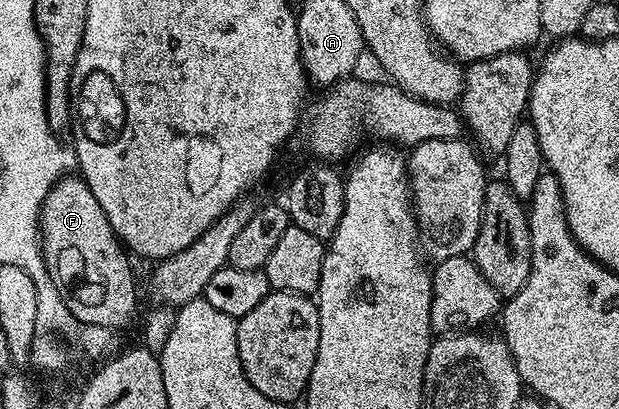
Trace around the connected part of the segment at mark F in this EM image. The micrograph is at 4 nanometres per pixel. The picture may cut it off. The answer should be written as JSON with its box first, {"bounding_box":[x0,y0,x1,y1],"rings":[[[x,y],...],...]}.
{"bounding_box":[41,176,137,328],"rings":[[[66,176],[47,192],[41,205],[41,251],[55,288],[59,288],[67,308],[78,320],[89,326],[110,328],[125,326],[132,320],[137,310],[137,282],[133,279],[130,255],[111,228],[103,208],[99,208],[99,200],[91,196],[91,188],[87,188],[84,178]]]}

